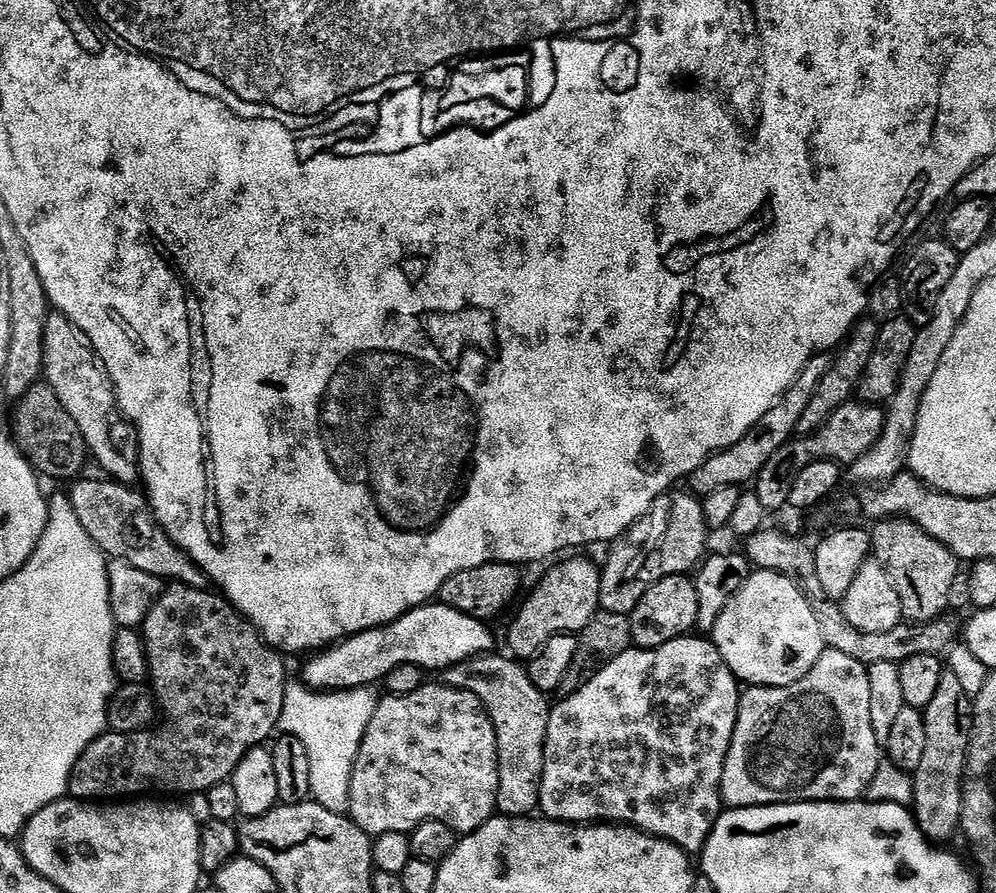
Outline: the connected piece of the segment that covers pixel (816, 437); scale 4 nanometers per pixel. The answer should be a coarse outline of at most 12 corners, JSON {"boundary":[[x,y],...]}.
{"boundary":[[843,404],[788,441],[756,476],[769,513],[789,507],[810,462],[851,466],[878,442],[883,407]]}

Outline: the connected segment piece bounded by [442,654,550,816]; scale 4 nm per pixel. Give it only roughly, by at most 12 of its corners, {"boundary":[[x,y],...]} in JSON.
{"boundary":[[507,655],[443,669],[484,703],[503,815],[540,807],[550,700]]}

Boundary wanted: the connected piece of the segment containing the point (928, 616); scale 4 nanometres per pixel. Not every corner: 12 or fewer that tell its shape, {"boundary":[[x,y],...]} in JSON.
{"boundary":[[914,520],[871,525],[912,622],[949,611],[958,561]]}

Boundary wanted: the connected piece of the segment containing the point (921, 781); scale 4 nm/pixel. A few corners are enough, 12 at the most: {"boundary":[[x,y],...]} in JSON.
{"boundary":[[948,670],[923,709],[914,815],[961,831],[973,697]]}

